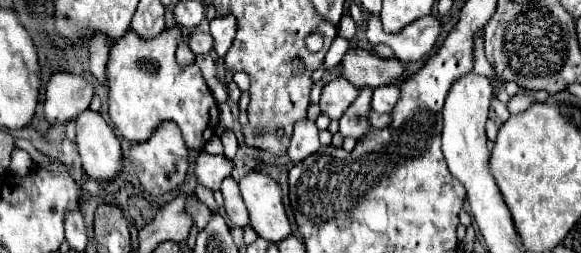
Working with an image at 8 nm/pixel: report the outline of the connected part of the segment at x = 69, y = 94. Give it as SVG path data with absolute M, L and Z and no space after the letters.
M57 72L51 76L45 92L45 118L49 124L59 124L75 118L89 108L95 96L93 84L85 76Z

